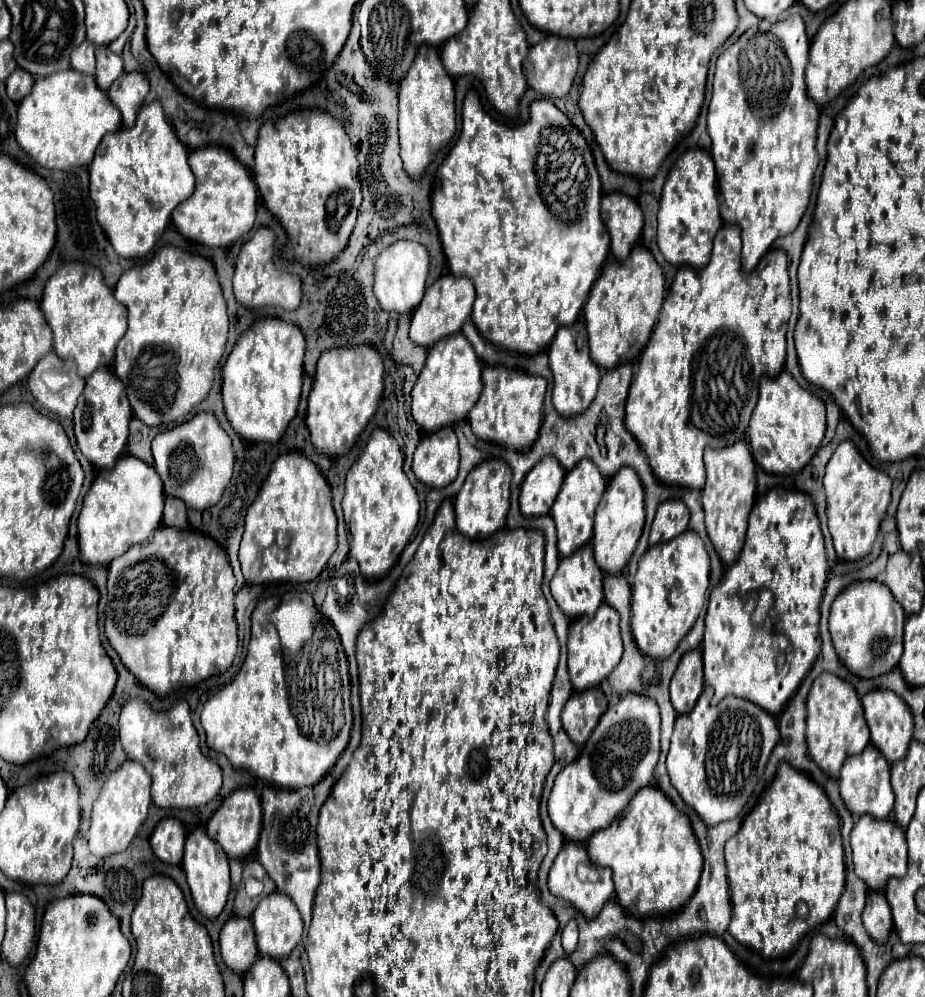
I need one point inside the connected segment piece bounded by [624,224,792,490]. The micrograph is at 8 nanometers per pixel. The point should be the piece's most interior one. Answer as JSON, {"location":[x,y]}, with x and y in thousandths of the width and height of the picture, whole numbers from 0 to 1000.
{"location":[778,331]}

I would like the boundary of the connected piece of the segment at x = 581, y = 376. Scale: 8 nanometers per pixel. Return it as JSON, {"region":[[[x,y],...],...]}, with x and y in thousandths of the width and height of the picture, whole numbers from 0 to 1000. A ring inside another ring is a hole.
{"region":[[[629,321],[621,323],[618,327],[608,327],[601,333],[601,339],[595,345],[595,369],[599,375],[599,391],[597,391],[597,403],[605,417],[623,417],[629,415],[642,401],[646,383],[649,383],[649,371],[638,361],[636,355],[636,341],[634,341],[634,327]]]}

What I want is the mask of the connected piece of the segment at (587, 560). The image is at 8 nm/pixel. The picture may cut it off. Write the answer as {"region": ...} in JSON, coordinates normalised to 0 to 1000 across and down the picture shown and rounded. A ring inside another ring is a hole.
{"region":[[[631,546],[621,556],[605,560],[603,572],[595,584],[595,592],[597,592],[597,598],[603,606],[603,610],[608,610],[608,614],[612,614],[612,618],[616,622],[621,622],[625,618],[642,618],[642,614],[646,612],[646,608],[651,606],[651,600],[653,600],[651,582],[653,582],[653,576],[642,562],[640,546]]]}

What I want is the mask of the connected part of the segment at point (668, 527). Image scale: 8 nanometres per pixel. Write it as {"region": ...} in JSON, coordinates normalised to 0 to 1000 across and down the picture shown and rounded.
{"region":[[[720,502],[711,508],[703,530],[703,546],[716,546],[744,530],[746,512],[737,502]]]}

